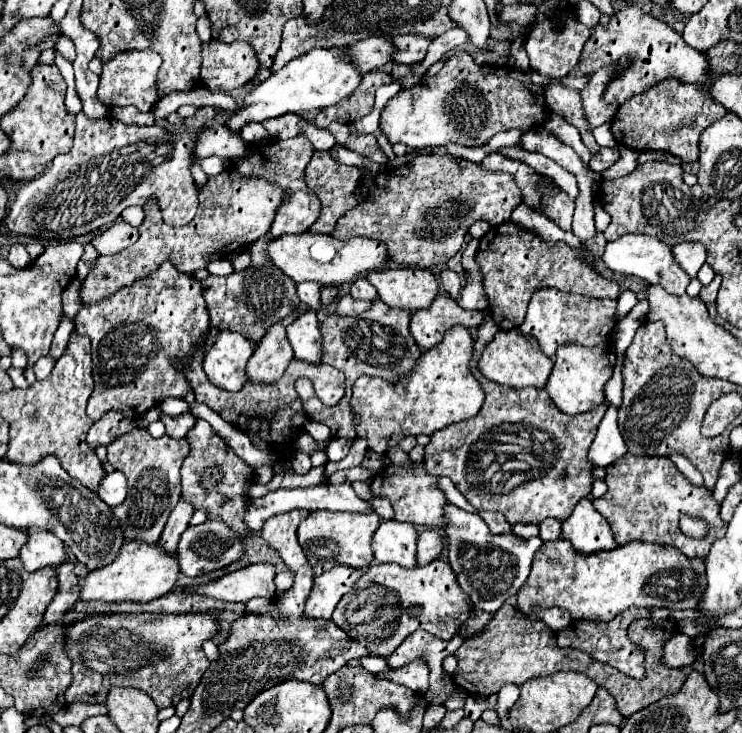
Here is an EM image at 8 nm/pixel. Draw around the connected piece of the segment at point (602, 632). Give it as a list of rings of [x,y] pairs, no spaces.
[[[627,609],[623,613],[619,613],[619,617],[611,619],[611,621],[601,621],[601,623],[591,623],[591,621],[581,621],[581,623],[573,623],[571,627],[563,629],[557,633],[557,645],[559,647],[573,647],[573,649],[581,649],[585,653],[589,653],[593,659],[603,661],[613,665],[615,669],[641,679],[645,675],[644,652],[643,650],[631,642],[627,634],[629,623],[633,619],[641,619],[647,617],[649,611],[647,609]]]

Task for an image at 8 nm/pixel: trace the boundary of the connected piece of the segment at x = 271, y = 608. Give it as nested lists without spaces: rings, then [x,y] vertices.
[[[251,599],[247,601],[247,611],[249,613],[275,613],[275,605],[271,605],[271,599]]]

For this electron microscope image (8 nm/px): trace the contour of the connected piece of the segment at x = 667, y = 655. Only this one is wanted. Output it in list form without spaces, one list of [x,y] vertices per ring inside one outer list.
[[[675,633],[675,637],[671,637],[667,641],[667,645],[663,645],[661,661],[667,667],[687,667],[687,665],[693,665],[695,659],[691,655],[691,637],[687,637],[683,633]]]

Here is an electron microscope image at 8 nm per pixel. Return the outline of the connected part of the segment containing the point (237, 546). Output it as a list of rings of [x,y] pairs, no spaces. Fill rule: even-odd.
[[[215,519],[215,521],[205,521],[197,527],[189,527],[181,535],[181,541],[177,547],[177,561],[179,561],[183,575],[197,577],[197,575],[203,575],[203,573],[229,565],[231,561],[239,559],[241,553],[243,553],[243,545],[241,545],[239,537],[227,525],[223,525],[223,521]]]

